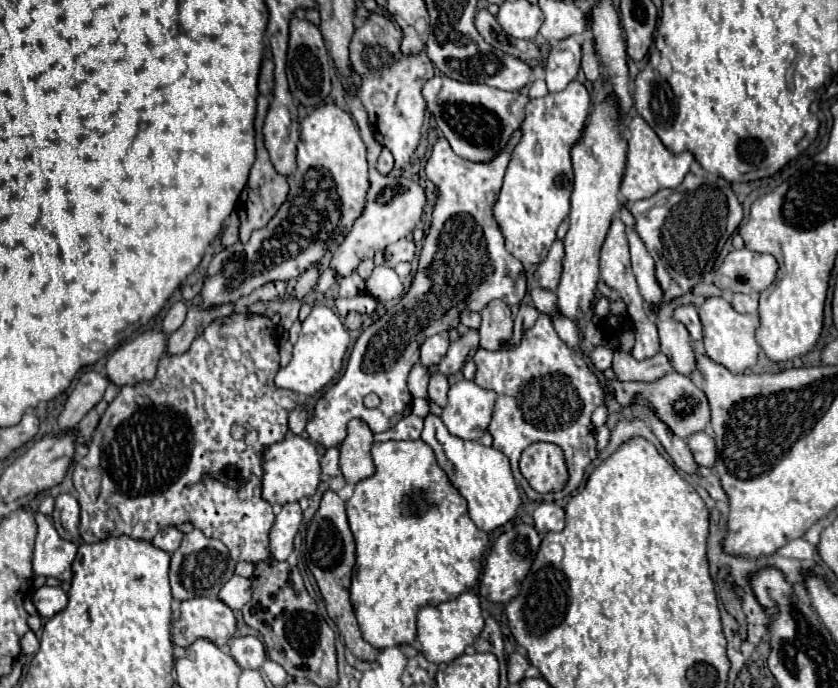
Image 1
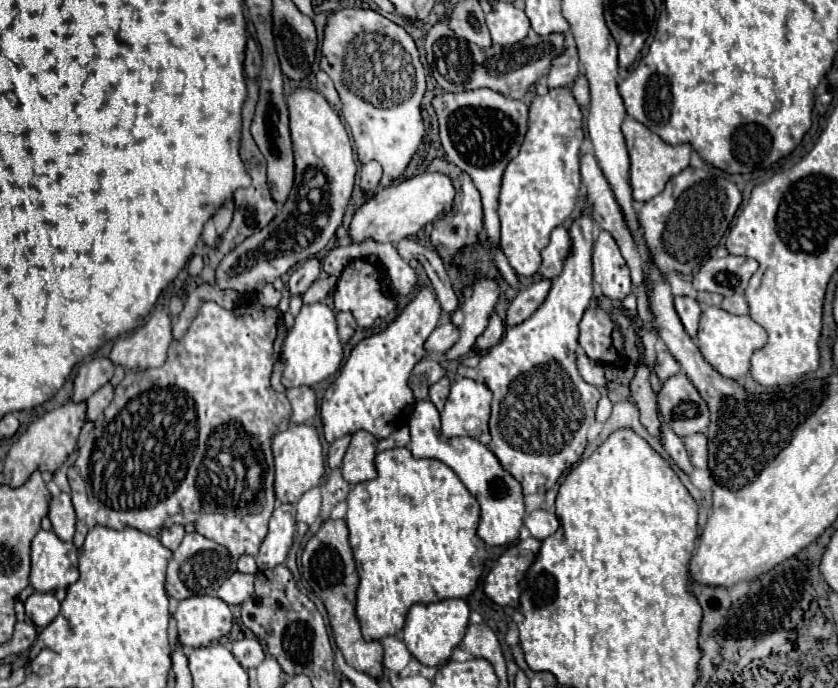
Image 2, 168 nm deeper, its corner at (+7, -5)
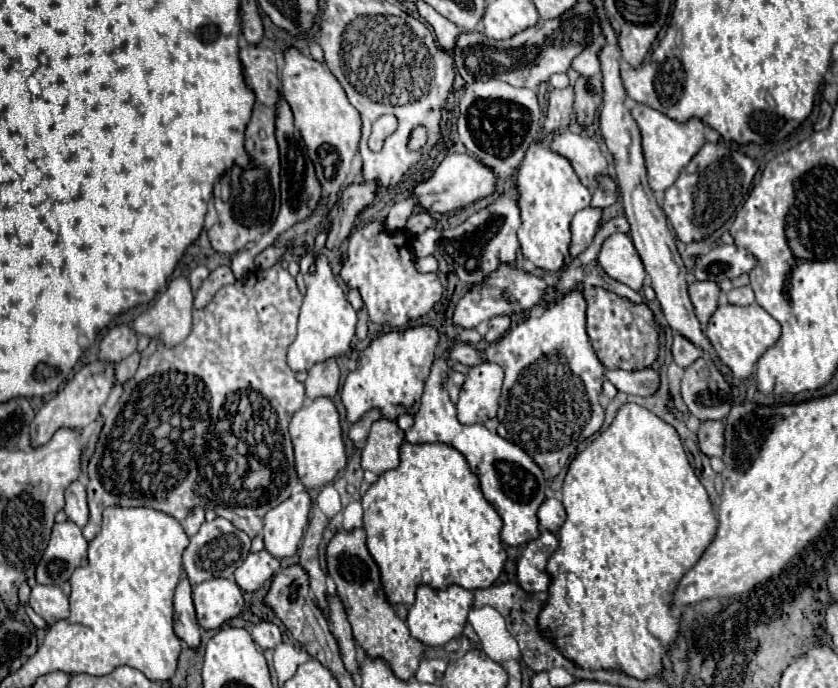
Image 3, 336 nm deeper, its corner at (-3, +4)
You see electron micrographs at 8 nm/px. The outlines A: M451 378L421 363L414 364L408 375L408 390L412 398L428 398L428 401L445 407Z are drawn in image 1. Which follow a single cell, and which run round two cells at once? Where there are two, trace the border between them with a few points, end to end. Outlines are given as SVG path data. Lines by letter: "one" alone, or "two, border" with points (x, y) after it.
A: two, border (431, 369), (427, 385), (428, 397)

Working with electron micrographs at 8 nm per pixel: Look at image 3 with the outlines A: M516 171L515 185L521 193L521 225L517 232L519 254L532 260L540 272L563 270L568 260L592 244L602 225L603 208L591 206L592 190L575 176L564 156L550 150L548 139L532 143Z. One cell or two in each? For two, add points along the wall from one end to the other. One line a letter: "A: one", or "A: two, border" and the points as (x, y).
A: two, border (590, 205), (582, 208), (571, 219), (571, 238), (568, 248), (568, 256), (570, 258)

